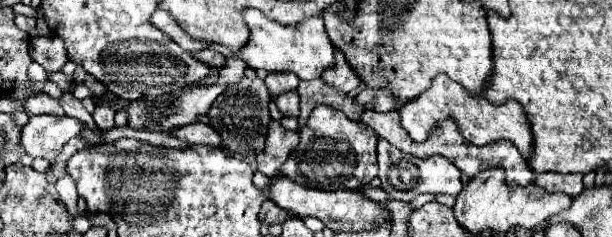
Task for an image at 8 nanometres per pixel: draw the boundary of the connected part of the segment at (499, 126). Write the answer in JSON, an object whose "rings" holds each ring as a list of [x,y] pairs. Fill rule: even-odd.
{"rings":[[[438,74],[432,80],[430,88],[424,90],[418,98],[412,98],[412,100],[404,102],[398,108],[398,114],[400,114],[402,128],[416,142],[428,138],[434,122],[444,120],[444,118],[452,118],[460,126],[460,132],[468,138],[468,142],[472,142],[476,146],[484,146],[484,144],[490,144],[494,140],[510,140],[512,144],[516,144],[516,148],[520,150],[520,154],[524,158],[528,158],[530,150],[532,150],[530,124],[526,122],[524,112],[520,108],[516,108],[516,106],[518,106],[516,100],[506,100],[504,104],[492,104],[484,96],[470,94],[468,90],[462,88],[462,84],[454,82],[446,74]],[[504,106],[510,106],[510,108],[504,108]]]}

